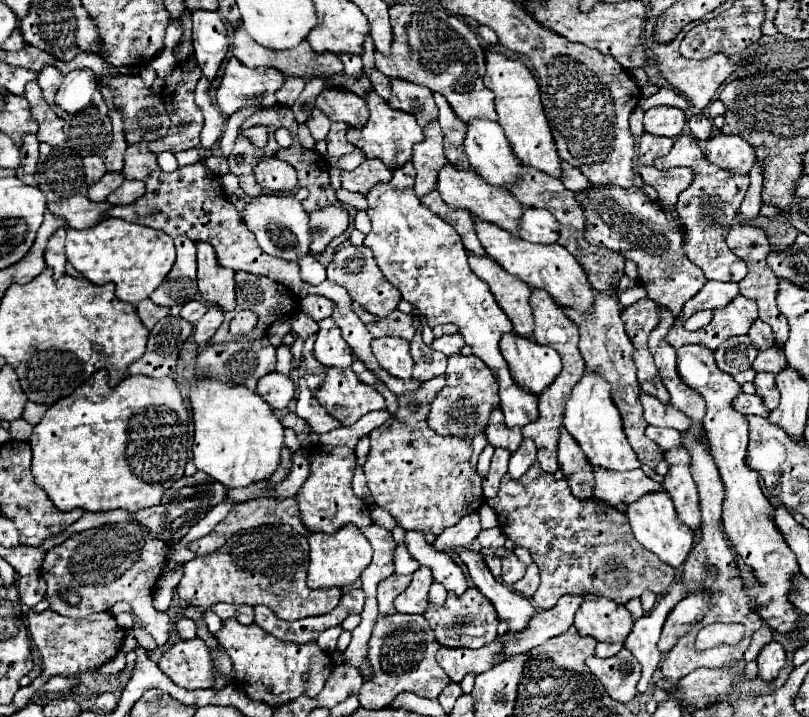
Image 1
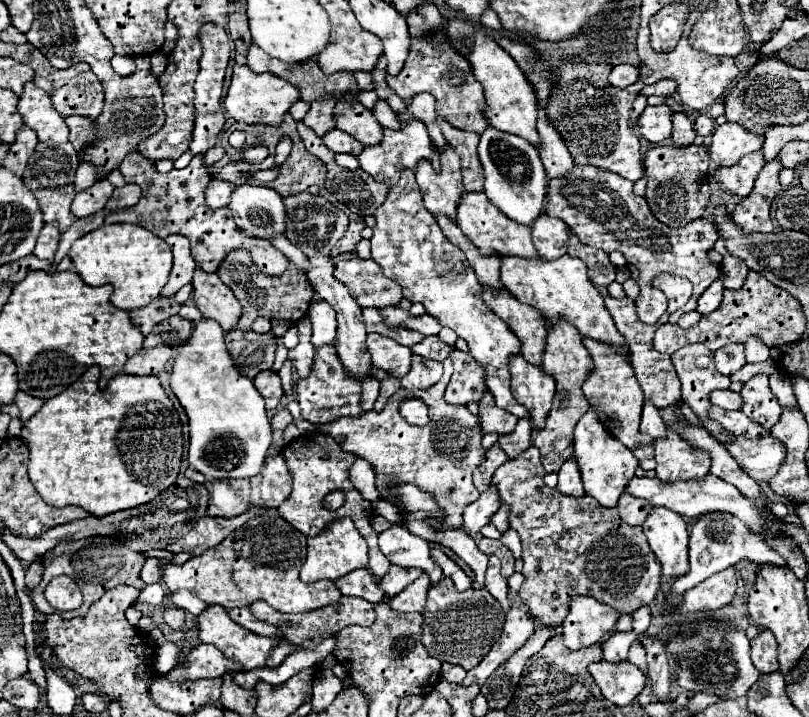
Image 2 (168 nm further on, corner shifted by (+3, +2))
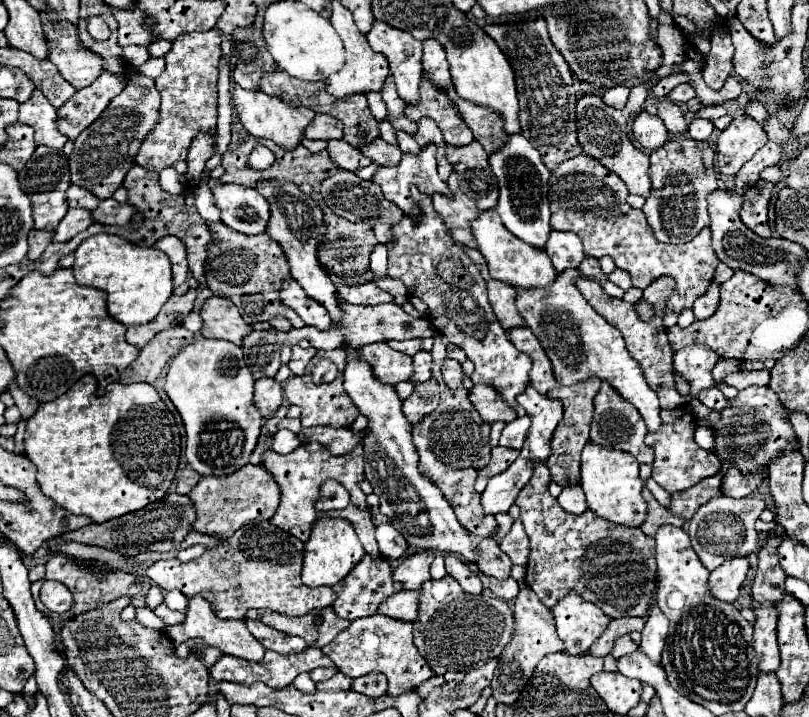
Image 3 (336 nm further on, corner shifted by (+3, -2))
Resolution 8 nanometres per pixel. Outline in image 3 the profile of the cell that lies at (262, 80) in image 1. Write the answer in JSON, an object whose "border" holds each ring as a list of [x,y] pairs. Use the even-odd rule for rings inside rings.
{"border":[[[238,84],[234,86],[234,108],[240,116],[240,122],[244,124],[244,128],[252,136],[268,138],[274,144],[278,144],[282,148],[288,148],[288,150],[296,148],[296,144],[302,142],[308,124],[314,120],[314,112],[308,110],[308,108],[292,108],[276,96],[268,96],[260,90],[244,90]]]}

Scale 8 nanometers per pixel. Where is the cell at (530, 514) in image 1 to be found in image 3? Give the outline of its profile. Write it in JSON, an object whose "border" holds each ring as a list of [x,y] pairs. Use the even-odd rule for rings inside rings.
{"border":[[[544,464],[534,466],[534,476],[520,490],[516,504],[520,506],[520,516],[530,538],[530,558],[526,564],[526,584],[538,594],[538,598],[552,608],[568,592],[580,594],[584,600],[596,604],[608,618],[622,616],[646,616],[652,604],[652,590],[656,586],[656,558],[654,540],[646,536],[640,528],[628,528],[612,524],[592,510],[582,516],[572,516],[560,508],[556,498],[548,492],[548,468]]]}

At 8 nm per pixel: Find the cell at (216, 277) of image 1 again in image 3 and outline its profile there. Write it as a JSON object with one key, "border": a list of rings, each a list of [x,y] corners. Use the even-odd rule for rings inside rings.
{"border":[[[212,296],[210,300],[206,300],[202,312],[200,312],[204,326],[202,326],[202,336],[204,338],[220,338],[220,340],[230,340],[234,344],[242,344],[244,336],[248,336],[248,332],[252,332],[252,326],[248,326],[238,308],[224,298]]]}

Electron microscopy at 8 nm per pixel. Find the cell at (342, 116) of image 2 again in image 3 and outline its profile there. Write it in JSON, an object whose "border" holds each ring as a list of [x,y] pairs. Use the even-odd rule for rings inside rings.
{"border":[[[378,138],[376,142],[364,146],[364,148],[362,148],[362,154],[368,156],[370,160],[374,160],[374,162],[380,164],[380,166],[398,164],[398,162],[400,162],[400,156],[402,156],[402,152],[400,152],[398,146],[392,146],[392,144],[388,144],[388,142],[380,140],[380,138]]]}

